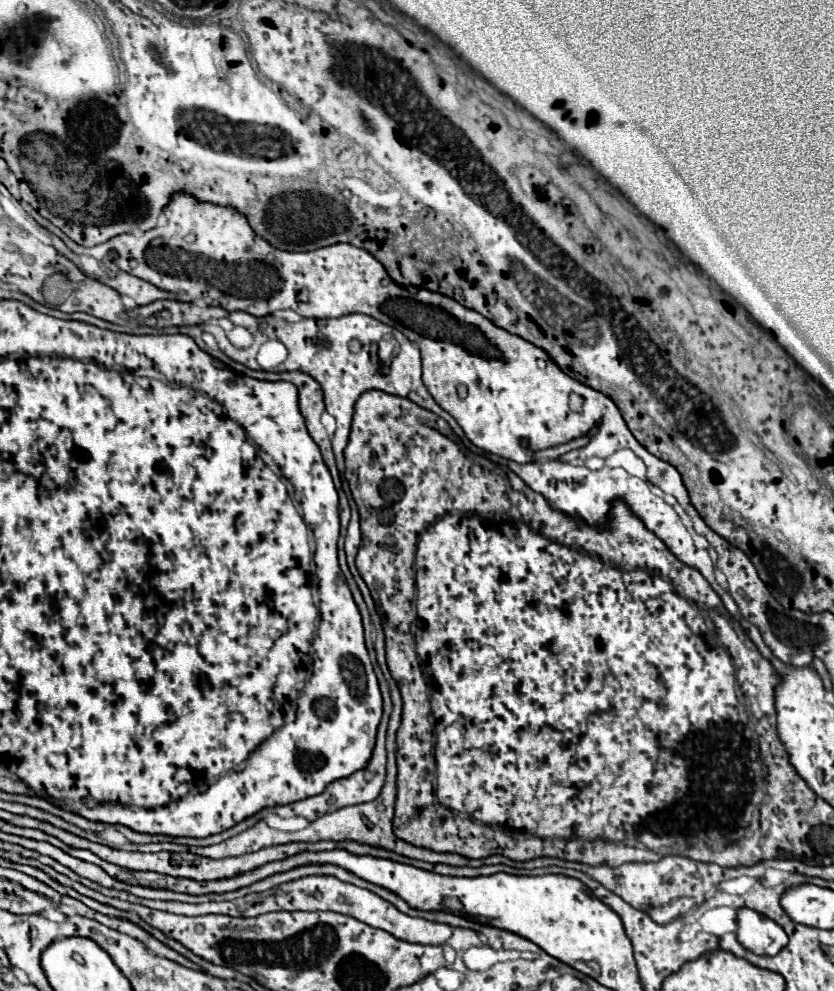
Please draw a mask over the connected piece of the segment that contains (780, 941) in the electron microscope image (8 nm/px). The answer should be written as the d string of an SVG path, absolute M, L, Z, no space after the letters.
M740 908L736 914L736 924L738 942L754 954L776 956L788 944L786 932L774 920L756 910Z

